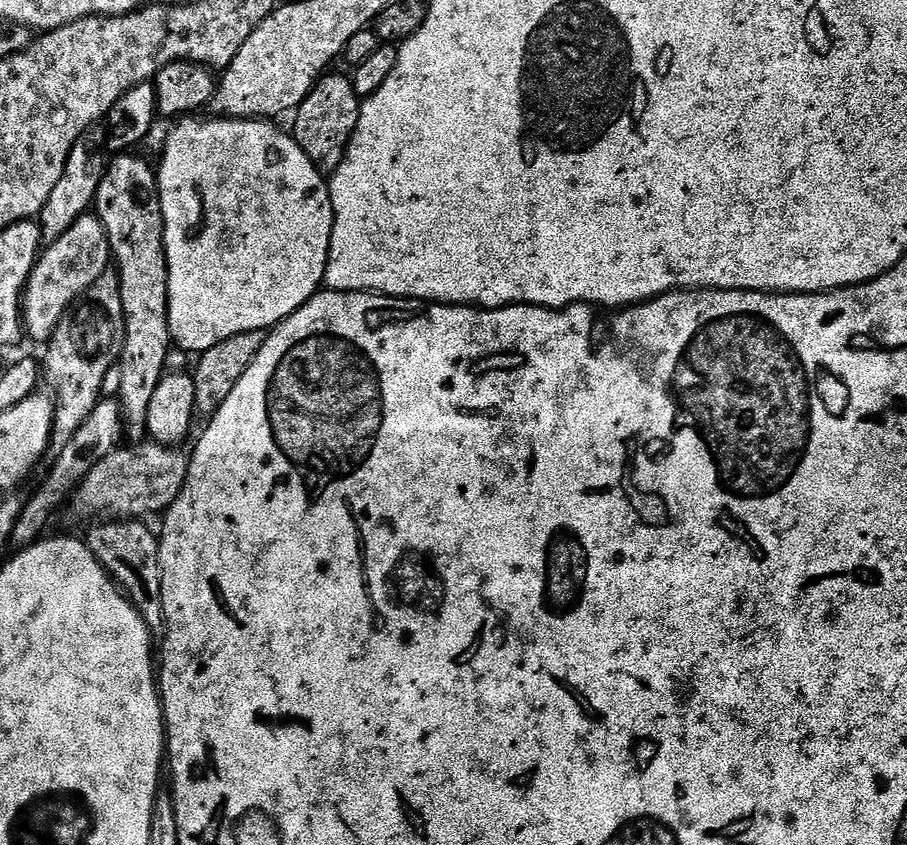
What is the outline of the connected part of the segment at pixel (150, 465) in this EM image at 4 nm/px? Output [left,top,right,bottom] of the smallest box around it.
[71,442,189,518]

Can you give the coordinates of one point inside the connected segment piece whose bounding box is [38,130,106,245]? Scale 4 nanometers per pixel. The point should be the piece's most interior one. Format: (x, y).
(74, 194)

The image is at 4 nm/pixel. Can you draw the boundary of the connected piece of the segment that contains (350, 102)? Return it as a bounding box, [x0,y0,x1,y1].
[291,74,362,174]

